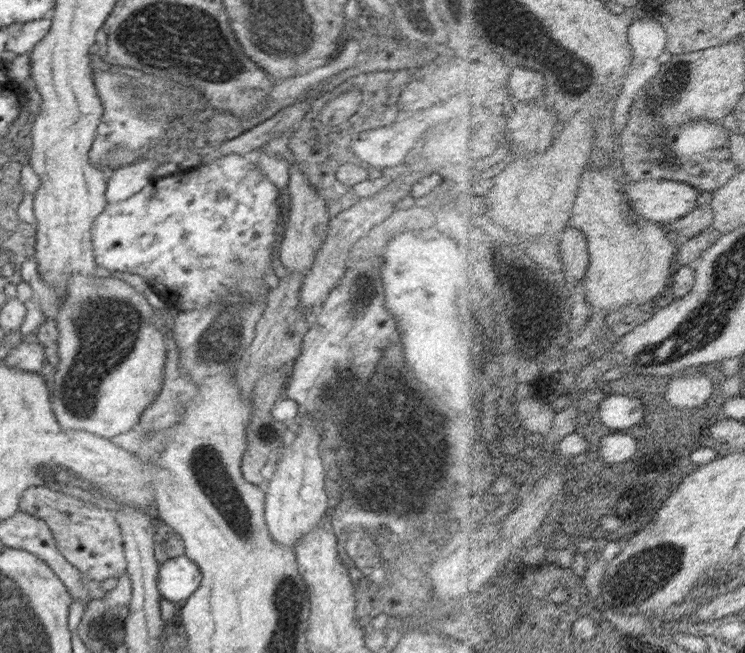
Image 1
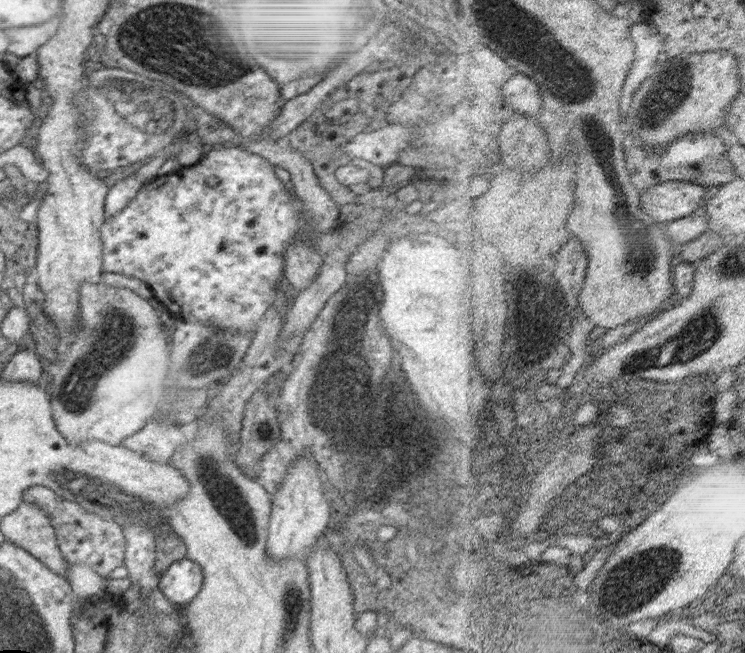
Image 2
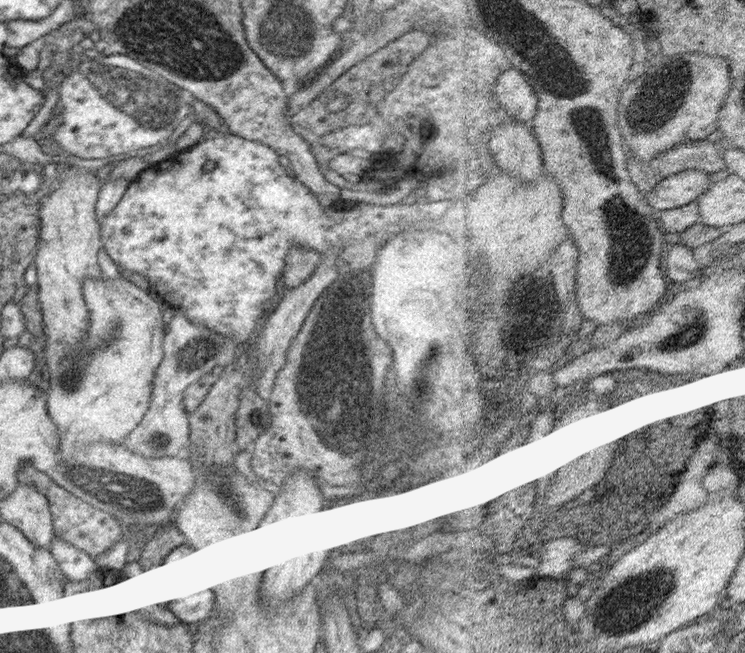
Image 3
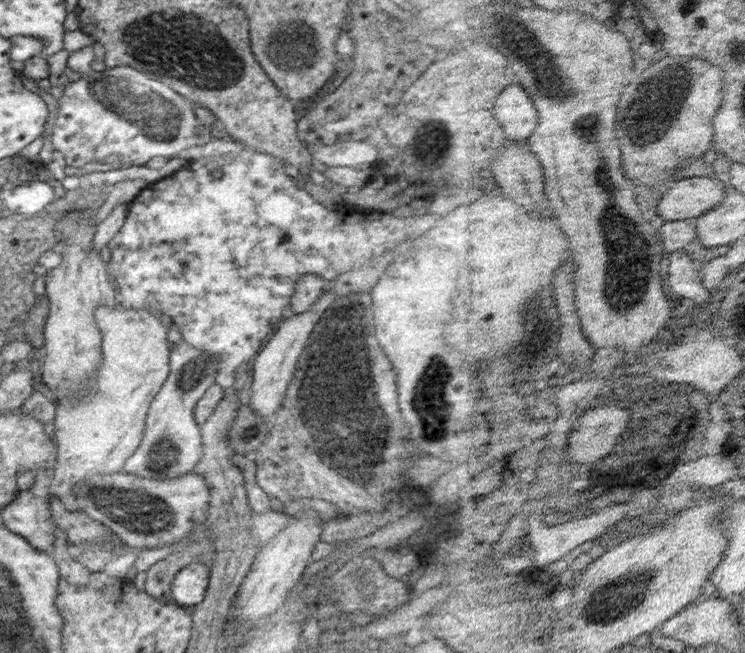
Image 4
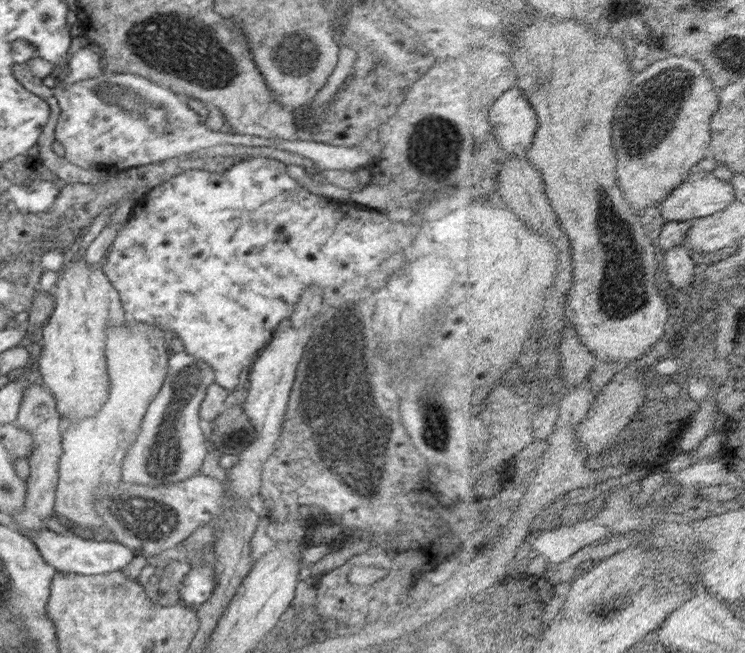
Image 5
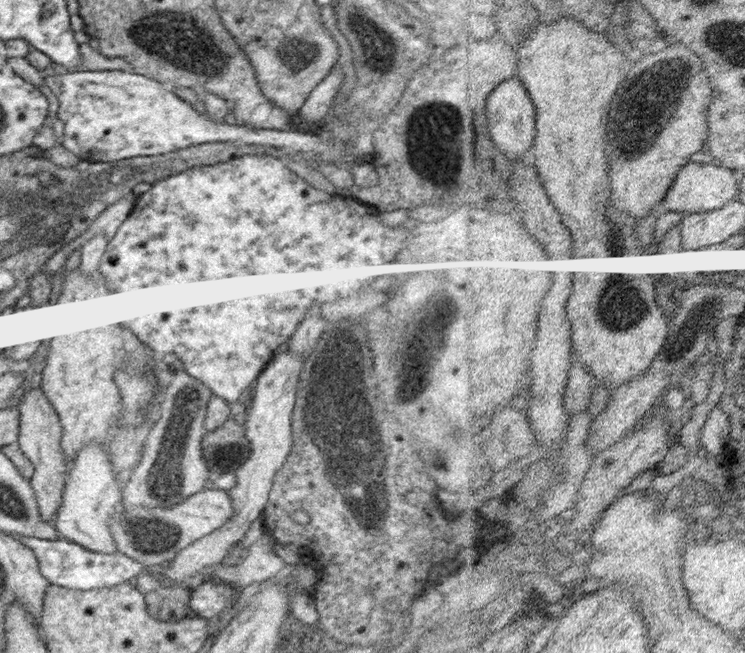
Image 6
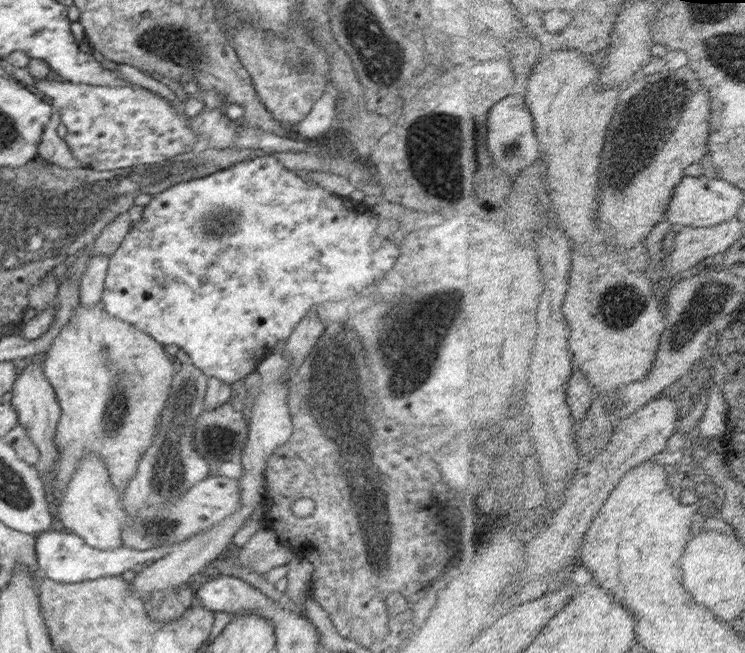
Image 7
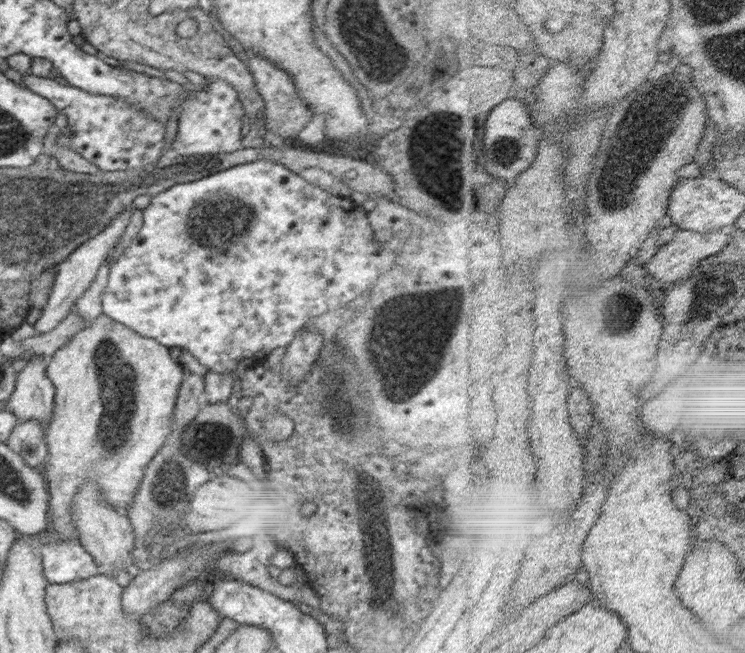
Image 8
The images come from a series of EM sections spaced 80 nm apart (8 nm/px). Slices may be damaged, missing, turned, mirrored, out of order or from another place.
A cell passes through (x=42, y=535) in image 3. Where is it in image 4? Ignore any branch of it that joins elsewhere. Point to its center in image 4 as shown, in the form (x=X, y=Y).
(x=30, y=515)

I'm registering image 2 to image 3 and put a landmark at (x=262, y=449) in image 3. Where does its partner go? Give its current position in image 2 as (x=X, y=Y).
(x=266, y=462)

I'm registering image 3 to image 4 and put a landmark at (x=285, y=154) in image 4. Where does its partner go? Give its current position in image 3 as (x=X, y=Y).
(x=281, y=142)

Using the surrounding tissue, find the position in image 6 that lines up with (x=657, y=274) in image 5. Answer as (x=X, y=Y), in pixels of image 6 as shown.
(x=658, y=282)

